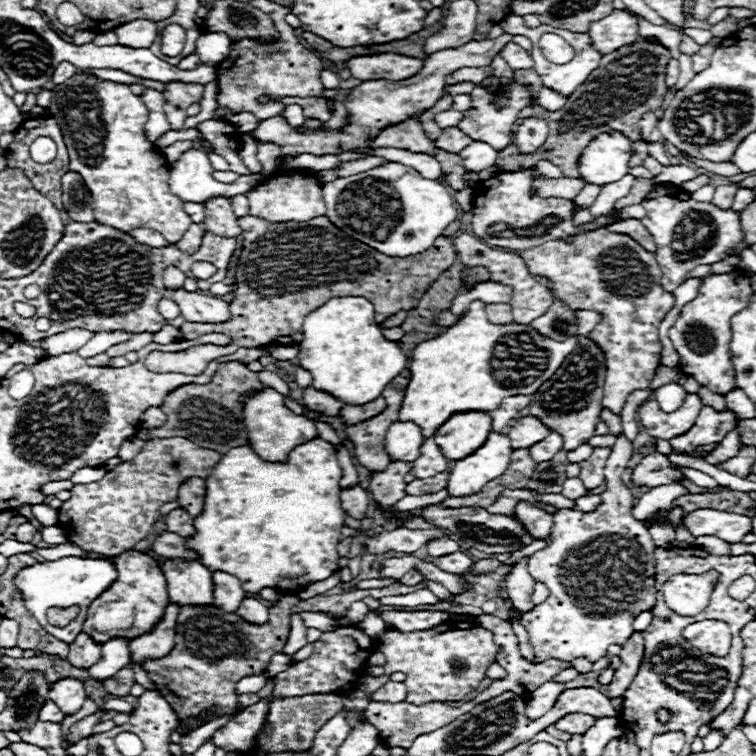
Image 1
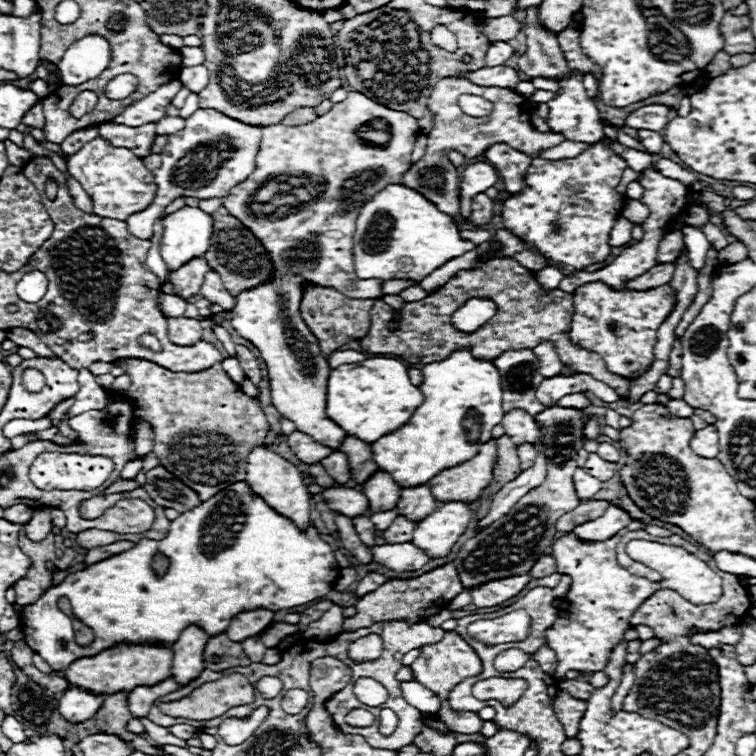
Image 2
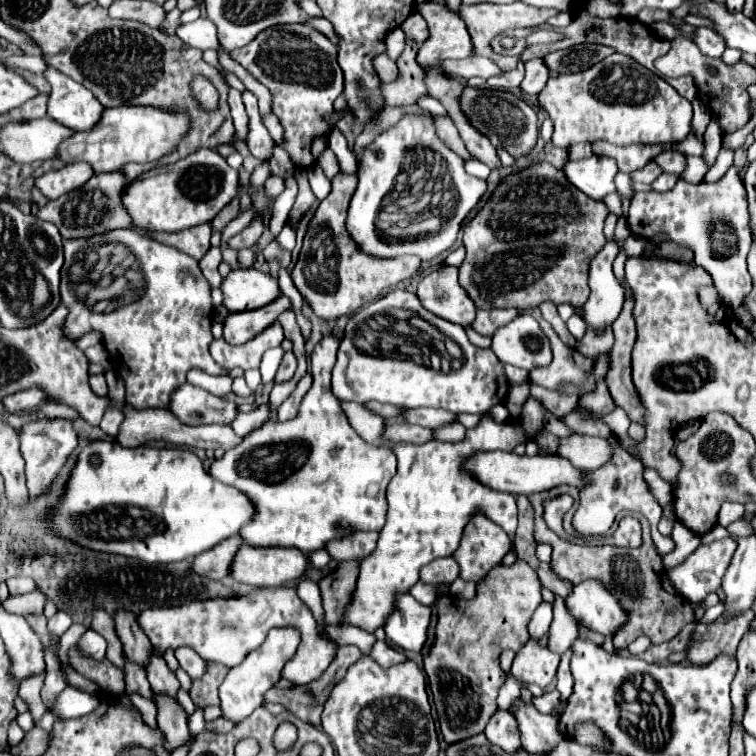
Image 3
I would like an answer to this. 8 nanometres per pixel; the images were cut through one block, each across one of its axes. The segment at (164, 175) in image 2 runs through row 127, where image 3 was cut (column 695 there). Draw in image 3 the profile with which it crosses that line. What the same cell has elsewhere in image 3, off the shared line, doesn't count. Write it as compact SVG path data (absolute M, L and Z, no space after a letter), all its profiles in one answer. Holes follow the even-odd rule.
M734 166L714 184L686 184L684 180L678 180L670 192L634 194L628 214L628 228L632 234L648 240L652 234L666 232L672 242L690 246L690 250L694 250L694 262L712 276L714 288L727 307L739 307L751 292L752 276L746 268L746 256L752 244L750 212L746 188Z

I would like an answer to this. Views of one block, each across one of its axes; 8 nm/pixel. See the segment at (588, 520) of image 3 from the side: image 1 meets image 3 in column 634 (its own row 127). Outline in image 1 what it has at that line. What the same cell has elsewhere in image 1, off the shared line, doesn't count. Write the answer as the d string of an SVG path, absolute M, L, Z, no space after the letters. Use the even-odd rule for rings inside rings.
M514 84L510 100L502 112L494 110L490 96L492 92L476 86L472 92L472 108L464 112L464 120L458 124L458 128L462 128L462 132L466 132L472 140L482 140L500 152L512 144L512 126L518 118L518 112L530 104L532 94L522 84Z

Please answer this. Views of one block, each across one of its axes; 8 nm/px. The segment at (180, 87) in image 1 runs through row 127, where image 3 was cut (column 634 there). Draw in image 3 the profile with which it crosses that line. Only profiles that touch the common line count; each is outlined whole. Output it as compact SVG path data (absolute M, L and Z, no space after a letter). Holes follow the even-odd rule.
M652 160L650 164L646 164L641 170L636 170L631 173L631 178L634 183L642 182L644 184L651 184L656 180L656 176L662 174L662 168Z

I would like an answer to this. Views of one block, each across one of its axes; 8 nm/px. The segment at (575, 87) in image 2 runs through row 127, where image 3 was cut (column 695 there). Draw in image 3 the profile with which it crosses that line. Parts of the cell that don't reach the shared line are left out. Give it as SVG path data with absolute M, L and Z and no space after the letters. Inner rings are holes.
M730 538L700 544L684 562L668 568L668 578L688 602L696 604L720 586L734 550L736 544Z

